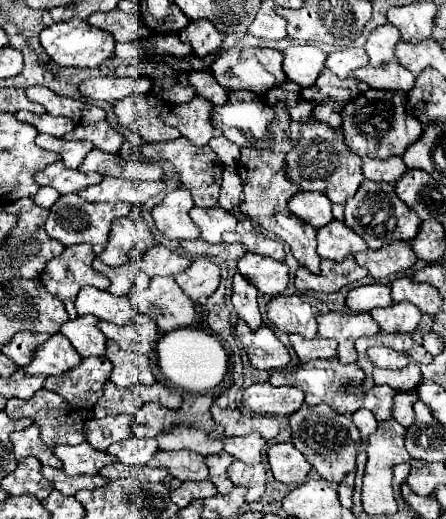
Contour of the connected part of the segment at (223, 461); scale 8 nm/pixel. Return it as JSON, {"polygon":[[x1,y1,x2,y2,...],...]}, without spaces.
{"polygon":[[220,452,220,454,214,454,214,456,206,456,206,464,208,464,208,470,210,470,210,480,214,482,214,486,218,488,220,494,228,494,232,490,232,482,226,474,226,468,230,466,234,458,228,454,228,452]]}

